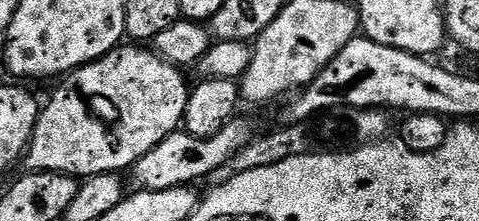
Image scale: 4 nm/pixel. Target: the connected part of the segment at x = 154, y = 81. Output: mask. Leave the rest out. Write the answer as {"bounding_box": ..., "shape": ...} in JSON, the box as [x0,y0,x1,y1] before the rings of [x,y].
{"bounding_box":[24,44,191,180],"shape":[[[127,44],[119,45],[118,49],[110,51],[102,58],[97,58],[94,62],[89,62],[87,66],[80,66],[73,71],[65,79],[66,82],[54,95],[50,98],[50,103],[41,107],[38,115],[38,122],[34,126],[34,137],[30,139],[30,144],[26,148],[24,155],[24,166],[27,171],[33,172],[36,170],[52,170],[59,174],[69,174],[77,176],[79,179],[85,180],[91,178],[93,174],[113,174],[115,172],[129,171],[138,161],[144,156],[148,156],[148,152],[152,152],[152,148],[159,146],[169,134],[175,133],[183,125],[186,117],[186,105],[190,99],[191,87],[186,86],[186,78],[179,67],[174,66],[170,62],[165,62],[161,56],[155,54],[153,49],[146,48],[141,50],[141,45],[130,44],[134,46],[126,46]]]}

